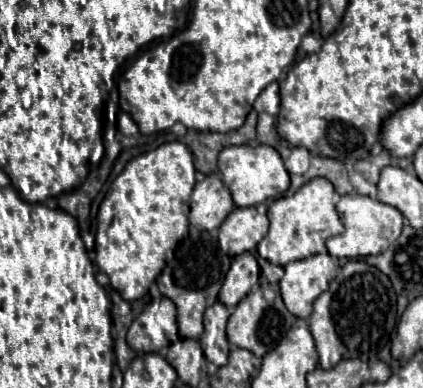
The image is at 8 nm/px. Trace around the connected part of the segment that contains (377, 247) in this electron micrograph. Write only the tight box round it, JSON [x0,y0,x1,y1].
[326,194,404,260]

